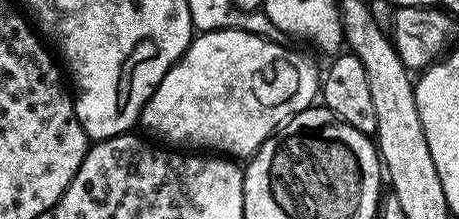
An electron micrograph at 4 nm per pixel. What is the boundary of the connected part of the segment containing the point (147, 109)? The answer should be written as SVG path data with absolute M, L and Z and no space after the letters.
M219 29L194 35L188 50L163 74L159 86L143 106L140 127L145 127L154 141L177 150L204 150L226 158L254 156L265 139L295 114L314 107L318 99L319 68L317 72L303 53L291 47L242 29Z

